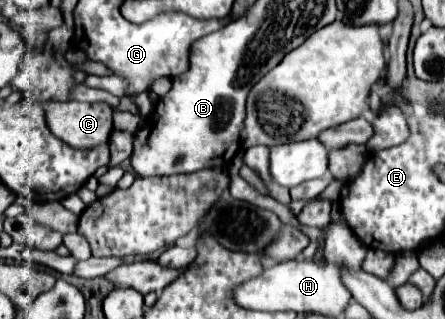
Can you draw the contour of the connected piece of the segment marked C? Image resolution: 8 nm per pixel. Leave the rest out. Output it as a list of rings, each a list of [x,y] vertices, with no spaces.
[[[46,102],[48,128],[72,148],[94,148],[112,134],[112,108],[108,104]]]

